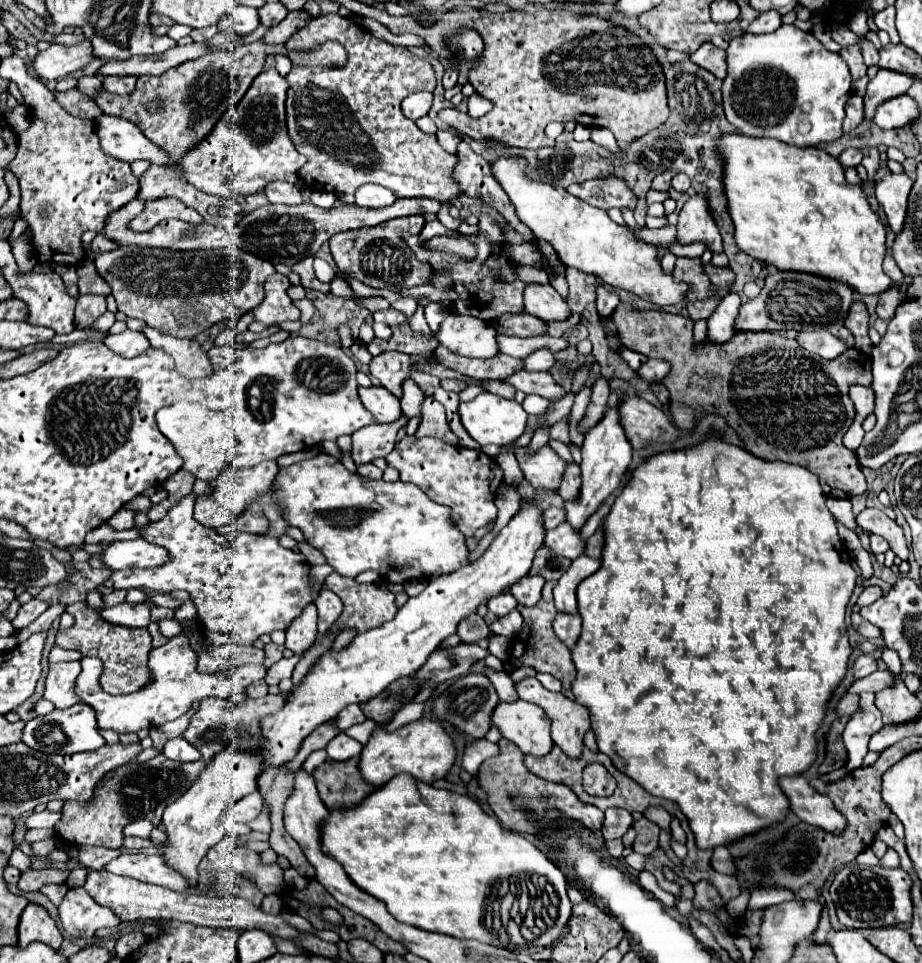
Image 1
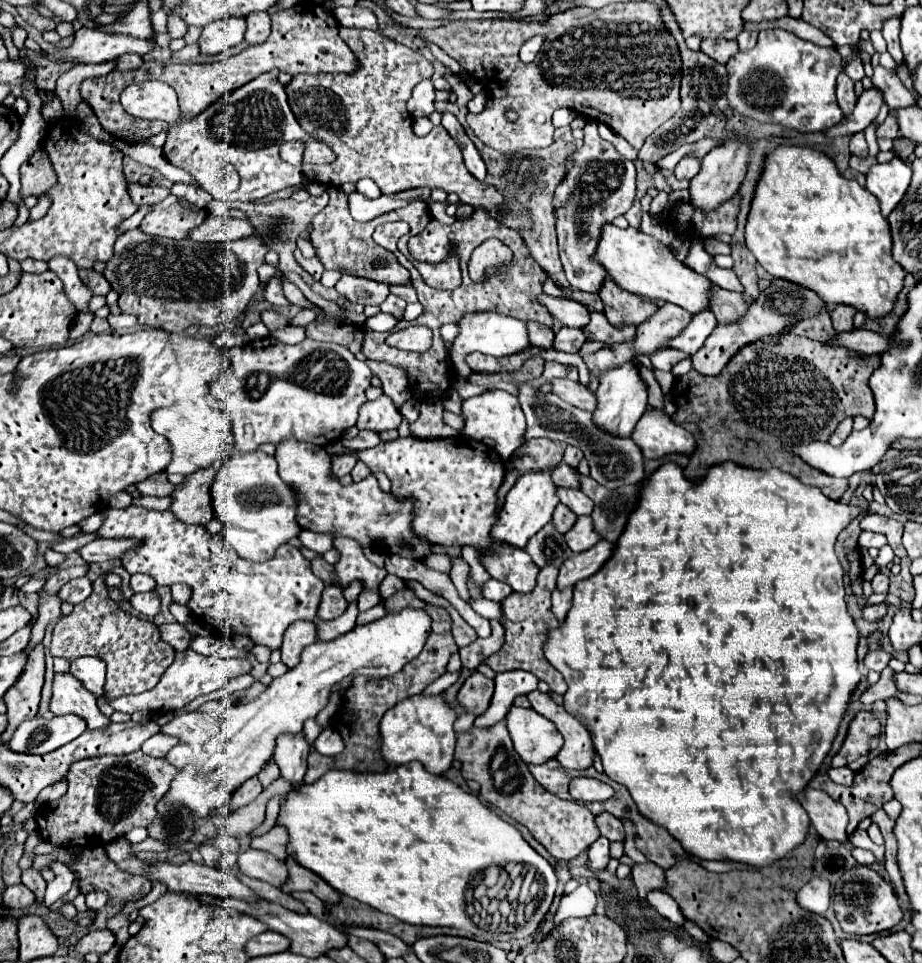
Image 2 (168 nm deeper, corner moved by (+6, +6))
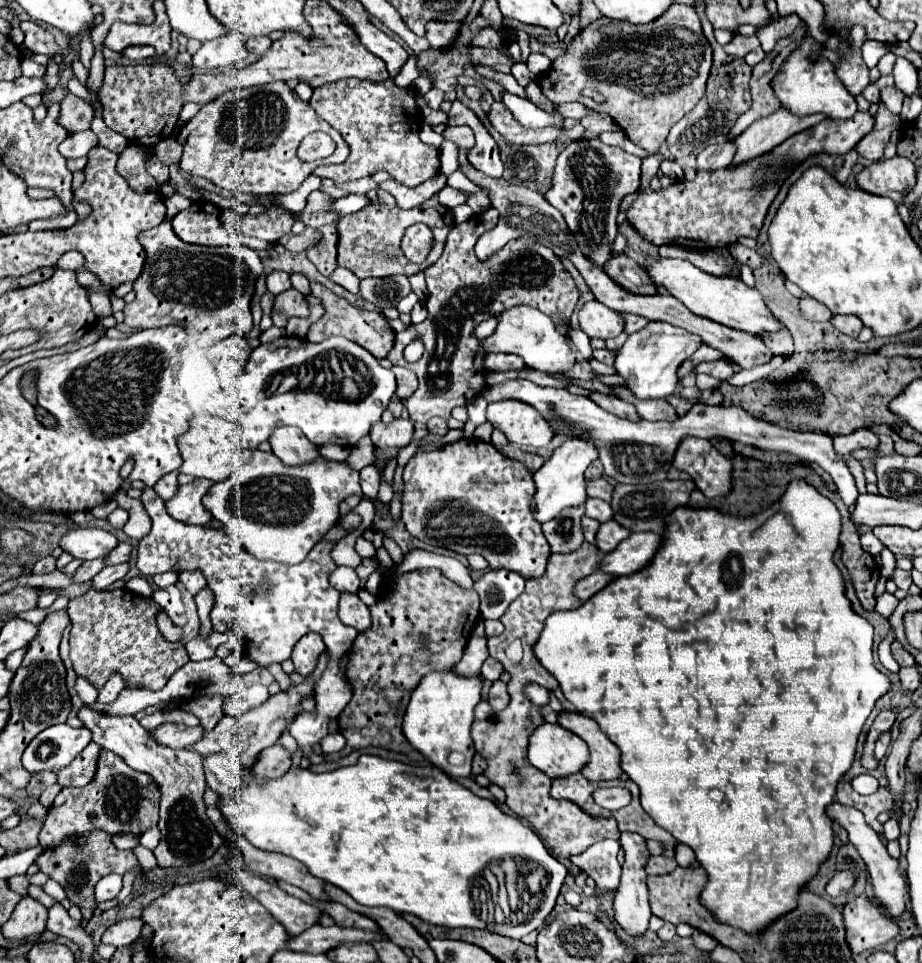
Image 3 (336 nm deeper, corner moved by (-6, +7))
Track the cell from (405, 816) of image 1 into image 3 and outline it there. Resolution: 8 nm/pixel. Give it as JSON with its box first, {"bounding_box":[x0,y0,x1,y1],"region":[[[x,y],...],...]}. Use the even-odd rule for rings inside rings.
{"bounding_box":[203,754,567,940],"region":[[[211,754],[203,758],[203,772],[207,786],[221,798],[219,810],[229,820],[233,830],[237,830],[247,842],[267,852],[281,852],[297,858],[313,876],[345,890],[363,906],[385,906],[395,912],[415,914],[417,918],[437,926],[487,928],[499,935],[521,940],[544,925],[567,876],[567,868],[547,852],[541,838],[529,826],[525,826],[519,818],[501,812],[491,800],[475,796],[469,788],[451,780],[435,766],[409,766],[397,760],[363,754],[355,766],[323,774],[291,768],[281,780],[267,782],[261,788],[253,782],[251,770],[243,768],[225,754]],[[515,856],[539,862],[551,876],[551,890],[547,890],[539,910],[526,923],[515,926],[508,923],[485,924],[473,912],[471,878],[475,878],[487,862]]]}

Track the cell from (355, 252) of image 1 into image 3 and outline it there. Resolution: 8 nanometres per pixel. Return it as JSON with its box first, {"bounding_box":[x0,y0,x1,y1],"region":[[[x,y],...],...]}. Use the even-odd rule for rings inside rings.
{"bounding_box":[335,190,455,278],"region":[[[377,190],[377,200],[369,202],[363,210],[343,216],[335,222],[337,226],[337,264],[343,264],[347,270],[351,270],[357,278],[369,278],[369,276],[395,276],[395,274],[403,274],[403,276],[413,276],[417,272],[423,270],[421,264],[413,264],[409,262],[403,254],[401,254],[401,236],[405,232],[405,228],[409,224],[415,222],[423,222],[431,228],[433,234],[441,234],[445,238],[445,234],[451,230],[451,226],[455,224],[453,220],[453,212],[445,206],[439,204],[437,198],[429,198],[427,202],[411,208],[411,210],[401,210],[395,204],[395,198],[389,192]]]}

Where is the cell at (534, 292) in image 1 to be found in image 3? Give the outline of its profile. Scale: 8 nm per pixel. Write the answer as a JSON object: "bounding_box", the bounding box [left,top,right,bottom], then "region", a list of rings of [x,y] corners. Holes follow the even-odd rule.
{"bounding_box":[579,300,623,340],"region":[[[591,300],[579,310],[579,326],[587,336],[607,340],[623,332],[623,318],[601,302]]]}

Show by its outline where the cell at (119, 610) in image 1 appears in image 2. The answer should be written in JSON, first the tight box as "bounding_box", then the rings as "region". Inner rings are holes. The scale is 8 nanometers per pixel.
{"bounding_box":[129,591,161,615],"region":[[[147,591],[147,593],[137,593],[137,595],[133,595],[131,599],[129,599],[129,603],[131,603],[131,607],[133,609],[137,609],[139,613],[143,613],[143,615],[157,615],[161,609],[161,597],[159,597],[159,593],[157,591]]]}

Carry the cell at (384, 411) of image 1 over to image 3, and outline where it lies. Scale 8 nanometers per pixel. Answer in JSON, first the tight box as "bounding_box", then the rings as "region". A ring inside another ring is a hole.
{"bounding_box":[369,418,413,462],"region":[[[393,418],[391,424],[385,424],[385,422],[377,422],[371,432],[369,432],[373,444],[377,448],[381,448],[381,454],[383,454],[383,460],[387,462],[389,456],[395,452],[395,448],[401,448],[401,446],[407,446],[413,438],[413,422],[407,420],[407,418]]]}

